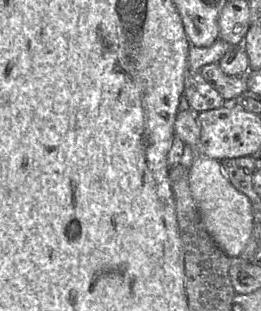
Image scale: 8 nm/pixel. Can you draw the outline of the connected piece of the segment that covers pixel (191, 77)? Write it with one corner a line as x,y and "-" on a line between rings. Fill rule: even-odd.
187,70
184,77
184,101
194,112
225,105
223,97
202,77
200,71

